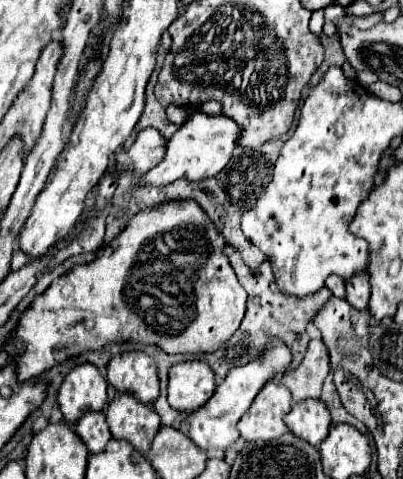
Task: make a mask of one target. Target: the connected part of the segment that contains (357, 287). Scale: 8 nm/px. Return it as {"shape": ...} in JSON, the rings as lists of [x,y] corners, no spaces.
{"shape":[[[368,272],[356,274],[350,280],[346,280],[346,300],[362,310],[368,306],[368,298],[370,298],[370,276]]]}

